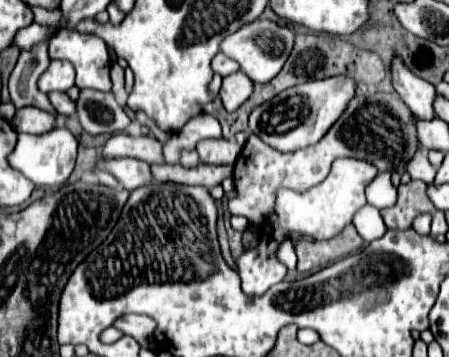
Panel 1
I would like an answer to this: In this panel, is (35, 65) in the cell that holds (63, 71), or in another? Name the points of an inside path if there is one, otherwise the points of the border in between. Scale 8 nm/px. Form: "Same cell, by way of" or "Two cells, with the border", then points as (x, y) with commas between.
Two cells, with the border (48, 95), (43, 94), (38, 89), (38, 81), (39, 78), (47, 71), (47, 68), (49, 68), (50, 60)

